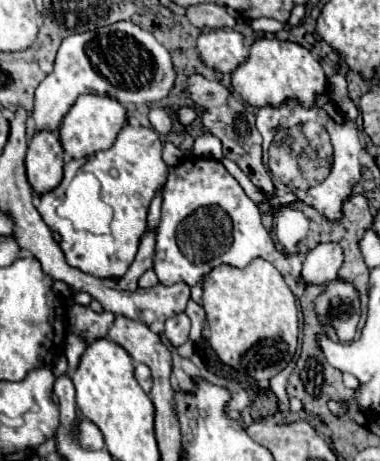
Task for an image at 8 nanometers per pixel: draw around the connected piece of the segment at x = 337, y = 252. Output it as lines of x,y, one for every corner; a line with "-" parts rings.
335,242
319,244
311,252
307,252
301,278
307,284
323,284
327,280
335,280
341,264
343,264
343,250
339,244

